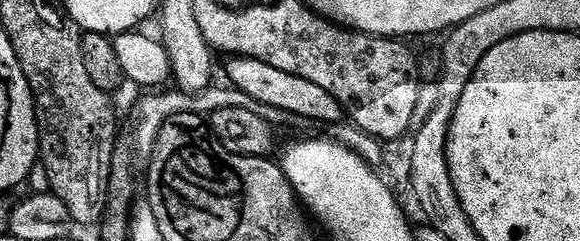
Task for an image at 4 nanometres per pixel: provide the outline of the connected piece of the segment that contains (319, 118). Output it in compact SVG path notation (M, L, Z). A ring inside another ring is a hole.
M230 57L225 66L225 74L230 78L232 89L247 92L251 100L264 106L275 108L282 115L294 114L297 118L306 118L309 122L337 122L343 118L341 105L319 84L311 84L311 80L303 80L303 76L291 76L291 72L283 72L279 68L271 68L271 64L263 64L263 60L254 58Z

